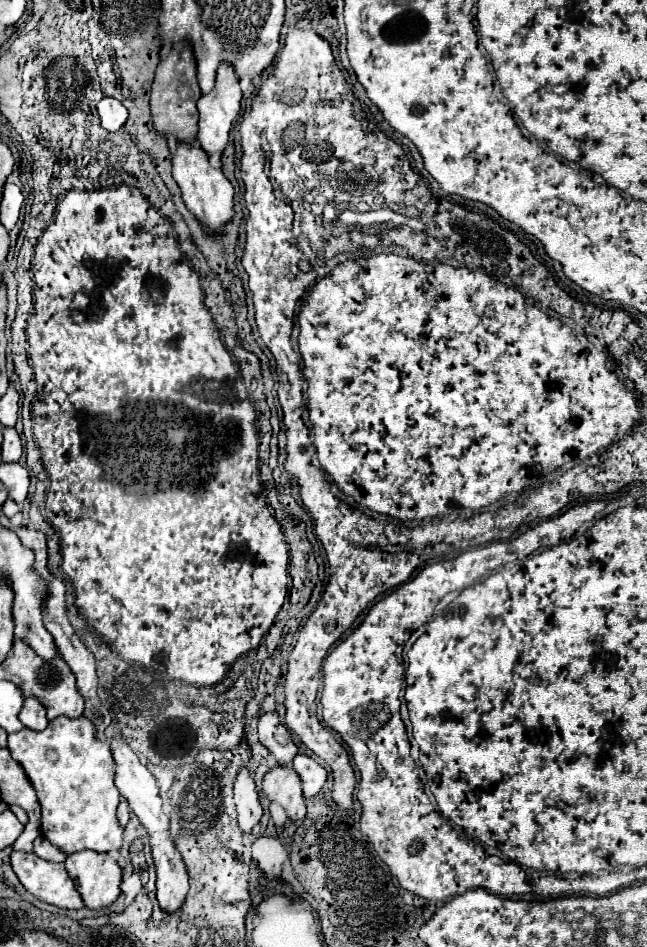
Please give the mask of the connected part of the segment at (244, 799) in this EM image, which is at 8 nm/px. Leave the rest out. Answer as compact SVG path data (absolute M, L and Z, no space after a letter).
M242 770L236 778L234 800L238 808L238 826L242 832L250 834L262 818L262 806L254 786L254 776L248 770Z

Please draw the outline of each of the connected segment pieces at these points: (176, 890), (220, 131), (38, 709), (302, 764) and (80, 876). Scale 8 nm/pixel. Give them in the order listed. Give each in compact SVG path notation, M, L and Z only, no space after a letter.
M114 736L110 740L110 746L112 746L114 762L116 762L116 788L128 800L132 812L140 818L140 824L146 828L146 832L150 836L152 858L154 858L154 866L156 866L158 902L164 912L174 914L184 904L184 898L188 892L188 872L186 872L186 864L184 864L184 860L182 860L180 852L176 850L176 844L170 836L170 818L162 812L162 798L158 794L156 780L120 736Z
M222 64L218 68L218 76L216 76L214 90L198 100L198 110L200 110L198 144L200 144L200 148L208 156L222 156L224 154L224 150L226 150L226 146L230 142L232 122L240 114L240 100L242 100L242 92L240 92L240 84L236 80L236 74L232 72L232 66L230 64Z
M26 698L24 708L20 712L20 722L30 728L30 730L44 730L48 726L48 718L46 718L46 708L36 700L36 698Z
M298 754L292 760L292 768L296 768L296 774L302 780L304 796L306 798L316 796L320 792L320 788L324 786L324 782L326 782L326 770L314 758L310 758L306 754Z
M84 850L66 858L66 870L84 904L92 910L110 906L120 894L122 870L108 854Z

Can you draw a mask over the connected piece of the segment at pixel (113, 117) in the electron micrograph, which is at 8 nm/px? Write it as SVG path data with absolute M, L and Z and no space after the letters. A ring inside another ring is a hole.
M102 98L98 102L98 114L100 114L102 128L108 132L120 130L128 118L128 110L116 98Z

